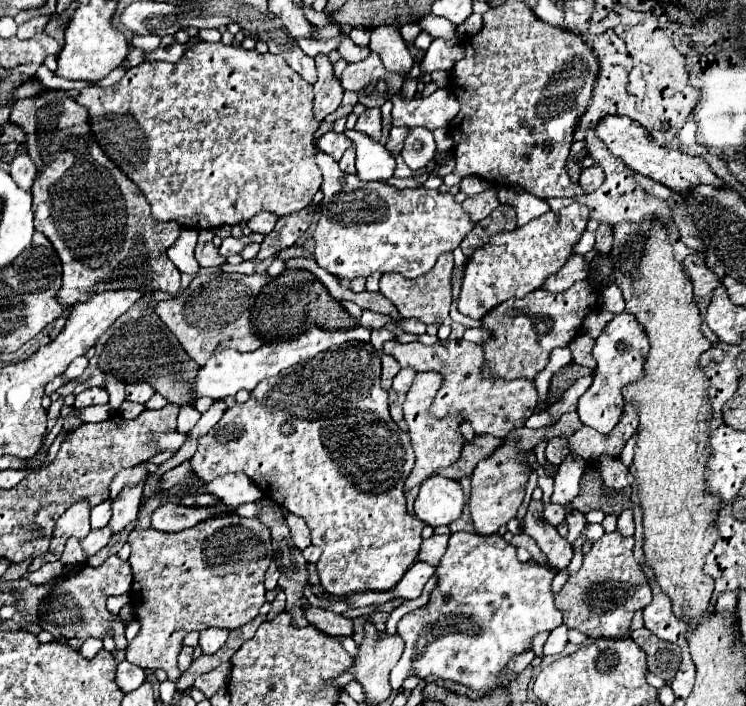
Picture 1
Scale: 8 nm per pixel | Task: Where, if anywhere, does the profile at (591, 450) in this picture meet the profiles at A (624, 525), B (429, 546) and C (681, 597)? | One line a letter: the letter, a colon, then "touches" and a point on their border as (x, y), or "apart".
A: apart
B: apart
C: touches (636, 413)

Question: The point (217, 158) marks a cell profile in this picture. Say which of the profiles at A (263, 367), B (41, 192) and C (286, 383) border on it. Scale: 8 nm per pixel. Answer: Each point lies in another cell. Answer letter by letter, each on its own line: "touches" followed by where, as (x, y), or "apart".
A: apart
B: touches (119, 168)
C: apart

